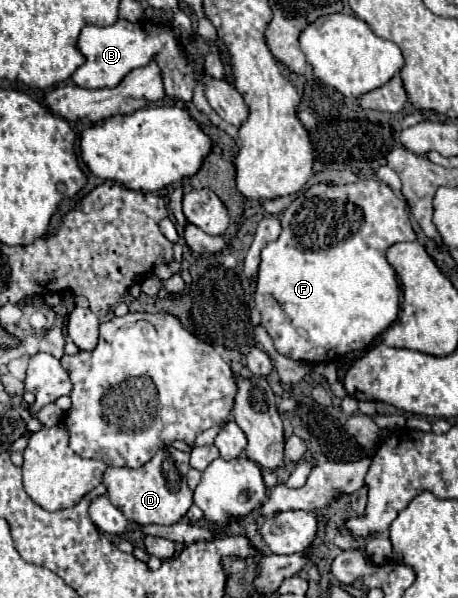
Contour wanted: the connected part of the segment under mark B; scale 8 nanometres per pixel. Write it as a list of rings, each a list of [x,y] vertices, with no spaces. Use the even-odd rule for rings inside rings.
[[[118,19],[110,27],[86,25],[80,33],[78,49],[86,55],[86,63],[74,71],[72,79],[82,89],[112,89],[122,81],[122,77],[126,77],[126,73],[130,73],[130,69],[144,67],[150,61],[158,61],[158,67],[162,69],[162,83],[164,83],[166,97],[190,101],[194,87],[202,77],[182,57],[174,31],[166,25],[156,25],[150,21],[130,23],[126,19]]]

